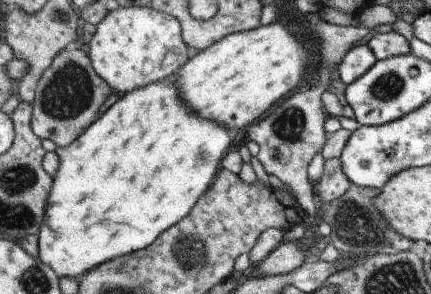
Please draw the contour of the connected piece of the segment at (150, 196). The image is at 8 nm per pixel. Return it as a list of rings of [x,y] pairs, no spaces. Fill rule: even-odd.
[[[170,77],[120,95],[117,99],[112,100],[112,103],[104,110],[104,113],[101,113],[72,143],[55,148],[54,152],[59,159],[59,165],[53,175],[51,188],[47,193],[47,200],[43,209],[42,225],[48,231],[40,229],[40,233],[36,237],[38,237],[37,257],[40,257],[40,261],[52,269],[56,277],[73,278],[76,275],[84,275],[97,265],[114,260],[115,257],[128,255],[148,247],[160,233],[174,225],[177,221],[180,221],[190,211],[190,208],[196,203],[200,194],[205,192],[215,173],[220,169],[220,158],[224,155],[224,152],[228,151],[234,133],[230,133],[220,124],[201,120],[198,116],[194,116],[177,97],[176,90],[171,84],[172,80],[173,77]]]

